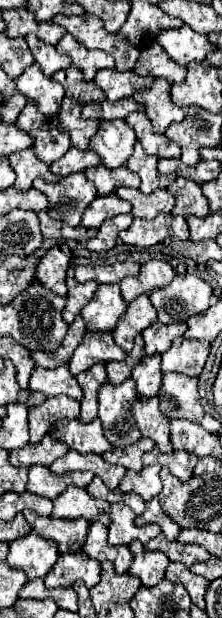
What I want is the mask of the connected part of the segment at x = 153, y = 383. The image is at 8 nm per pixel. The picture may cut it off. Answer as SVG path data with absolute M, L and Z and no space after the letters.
M160 354L144 356L140 364L132 370L132 378L136 382L136 390L144 398L152 398L158 394L162 386L162 370L160 370Z

